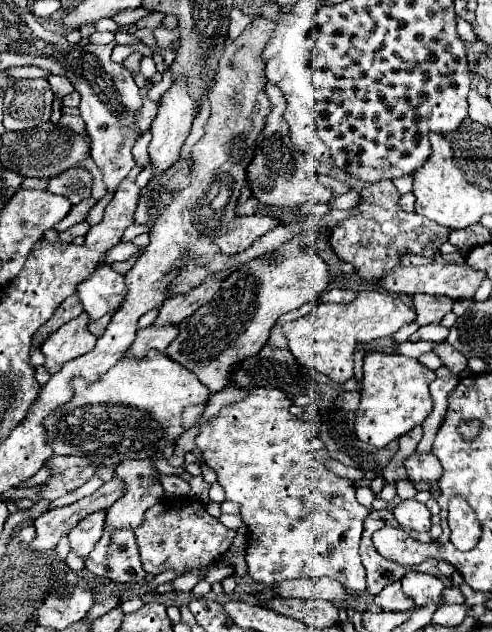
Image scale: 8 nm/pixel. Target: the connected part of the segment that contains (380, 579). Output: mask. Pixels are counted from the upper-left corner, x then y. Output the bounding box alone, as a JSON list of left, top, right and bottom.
[360,537,410,595]

